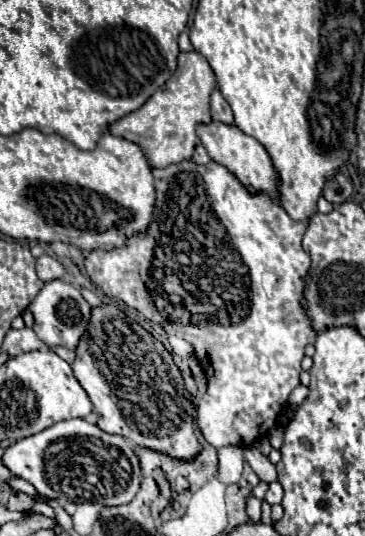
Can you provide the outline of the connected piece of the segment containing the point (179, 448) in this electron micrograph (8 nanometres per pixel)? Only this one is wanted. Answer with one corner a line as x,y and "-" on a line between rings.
101,304
91,308
89,326
75,348
75,360
71,368
75,372
75,378
91,398
93,410
99,414
97,426
101,430
125,436
137,446
167,454
169,458
181,462
193,462
201,454
203,448
193,428
195,406
173,356
157,338
153,338
141,324
133,322
127,314
123,314
115,304

